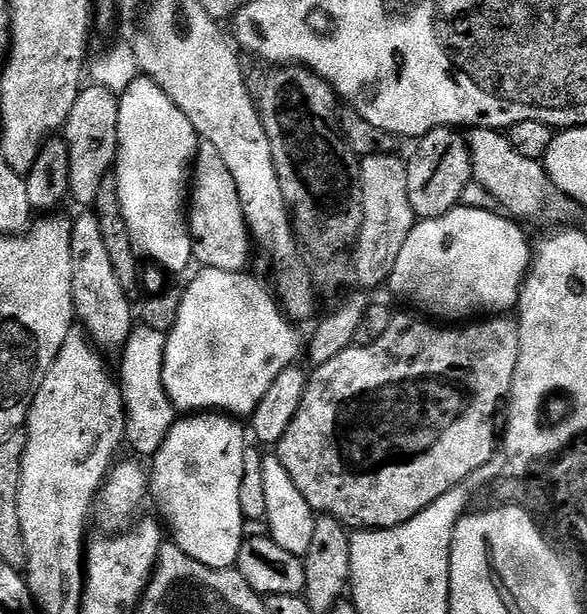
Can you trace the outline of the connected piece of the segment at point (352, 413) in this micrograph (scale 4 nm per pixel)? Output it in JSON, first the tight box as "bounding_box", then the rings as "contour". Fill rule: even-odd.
{"bounding_box":[277,312,521,531],"contour":[[[396,312],[391,318],[389,327],[385,327],[385,335],[381,335],[381,339],[377,339],[372,345],[355,345],[341,351],[337,359],[329,359],[329,363],[318,366],[314,370],[315,374],[311,373],[306,382],[299,410],[289,423],[284,437],[277,444],[279,462],[285,467],[285,471],[289,471],[289,479],[297,483],[297,491],[305,495],[309,507],[314,509],[316,514],[337,518],[351,531],[388,529],[413,519],[421,511],[425,511],[425,507],[441,499],[445,491],[457,487],[466,477],[478,474],[478,469],[485,468],[495,453],[495,440],[499,437],[499,412],[502,409],[504,412],[505,402],[510,398],[517,371],[517,359],[521,347],[518,320],[507,315],[491,315],[478,323],[467,323],[462,327],[440,327],[430,320],[415,317]]]}

